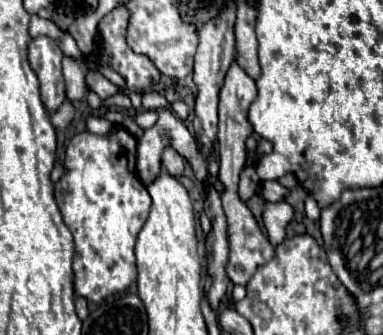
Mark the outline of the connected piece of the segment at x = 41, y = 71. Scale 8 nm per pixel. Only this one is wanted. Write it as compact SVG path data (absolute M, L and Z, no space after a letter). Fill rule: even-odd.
M37 36L29 42L29 64L39 78L41 100L47 110L57 110L65 102L62 58L62 51L49 36Z

